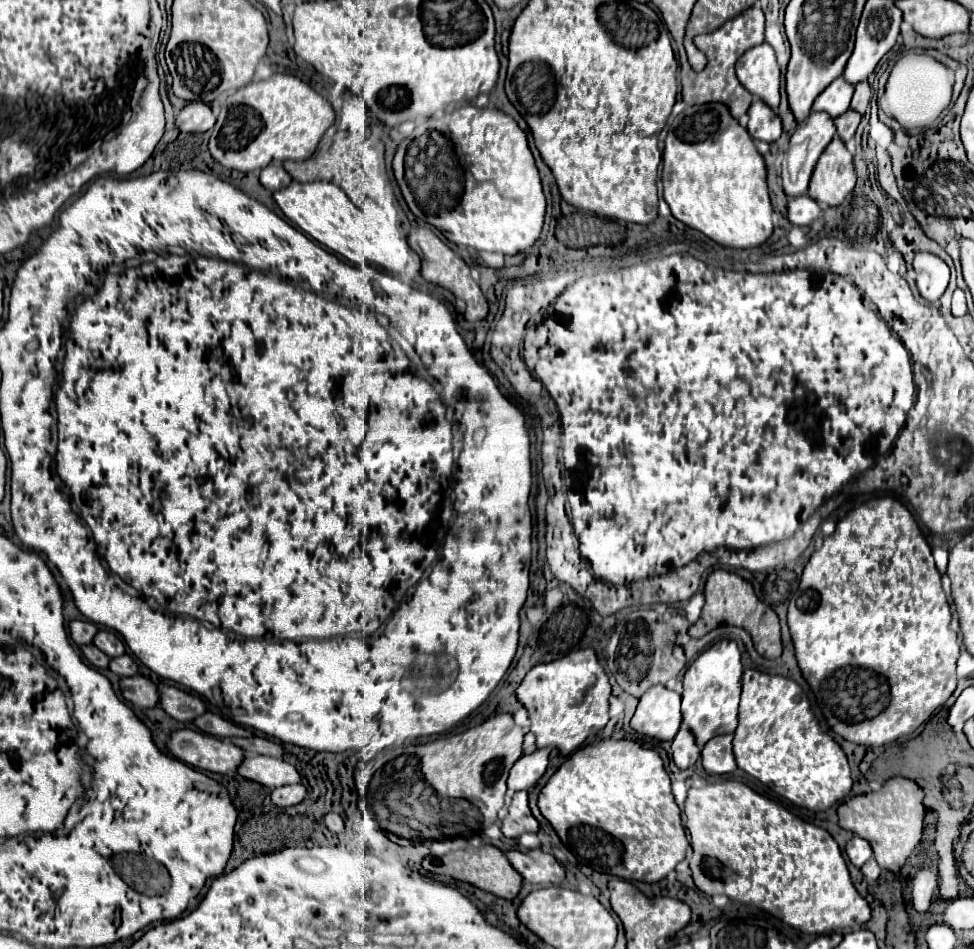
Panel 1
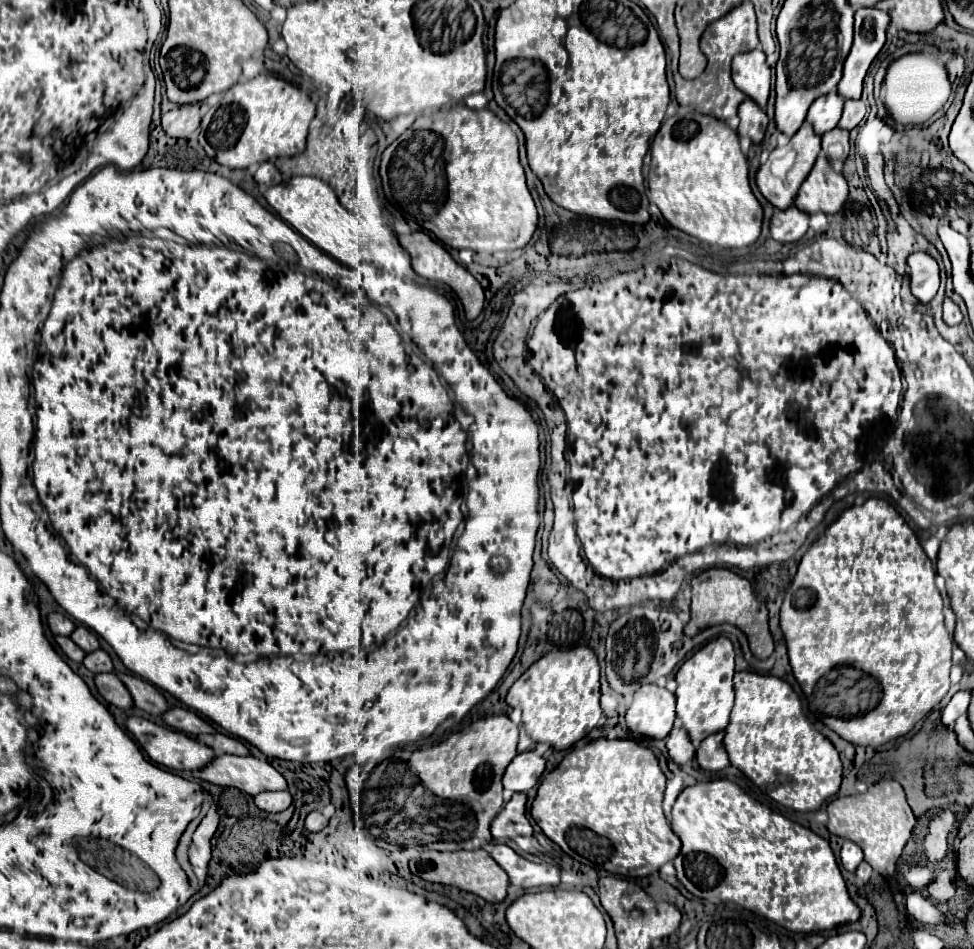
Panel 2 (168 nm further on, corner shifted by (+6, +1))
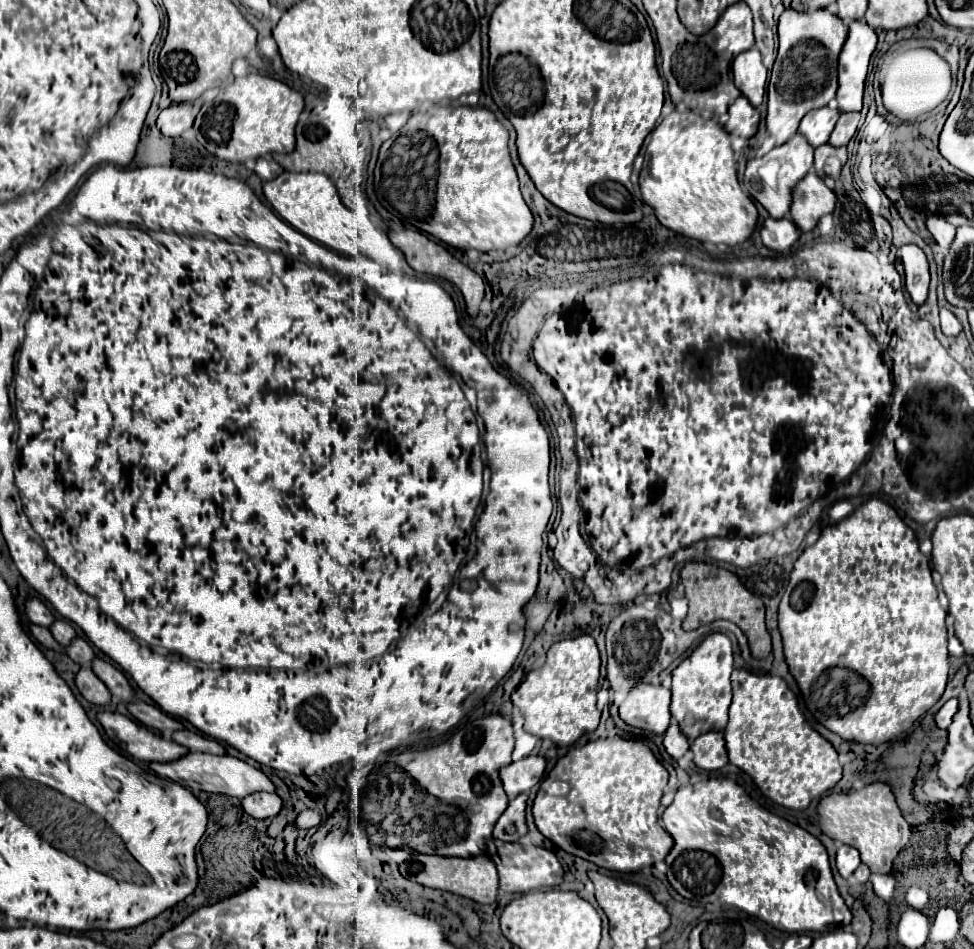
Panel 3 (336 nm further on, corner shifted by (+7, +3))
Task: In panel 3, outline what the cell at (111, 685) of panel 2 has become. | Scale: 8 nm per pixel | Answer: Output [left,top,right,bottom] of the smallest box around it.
[75,667,111,705]

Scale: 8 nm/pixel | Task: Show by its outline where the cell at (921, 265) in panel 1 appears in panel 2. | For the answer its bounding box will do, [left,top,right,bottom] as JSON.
[908,253,940,303]

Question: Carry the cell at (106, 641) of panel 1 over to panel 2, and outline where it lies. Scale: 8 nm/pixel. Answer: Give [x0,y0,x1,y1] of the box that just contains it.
[70,625,100,653]

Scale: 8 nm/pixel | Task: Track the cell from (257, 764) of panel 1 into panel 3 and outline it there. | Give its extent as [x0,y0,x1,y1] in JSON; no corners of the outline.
[149,753,273,797]

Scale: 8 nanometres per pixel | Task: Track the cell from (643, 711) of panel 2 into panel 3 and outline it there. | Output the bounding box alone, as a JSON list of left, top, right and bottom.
[619,683,671,733]

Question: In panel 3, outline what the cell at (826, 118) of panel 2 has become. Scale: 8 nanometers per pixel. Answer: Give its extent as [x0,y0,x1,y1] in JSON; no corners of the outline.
[799,107,839,149]

